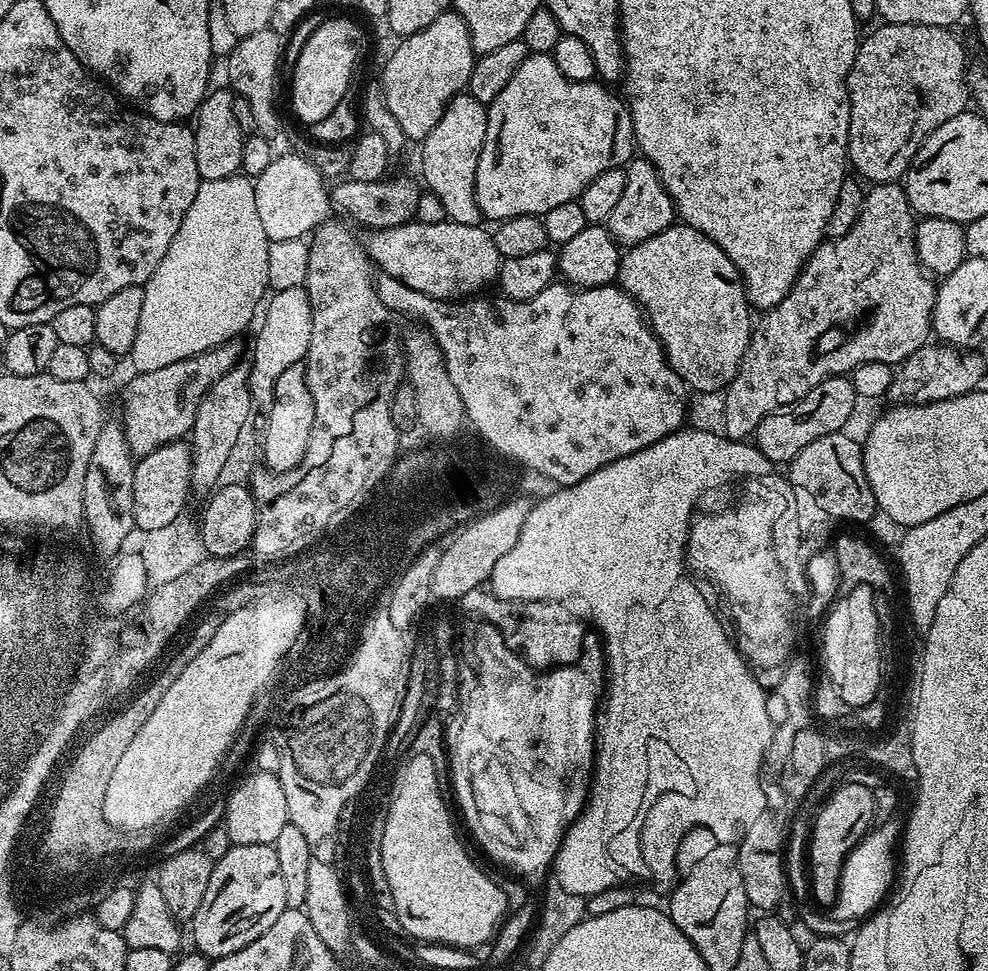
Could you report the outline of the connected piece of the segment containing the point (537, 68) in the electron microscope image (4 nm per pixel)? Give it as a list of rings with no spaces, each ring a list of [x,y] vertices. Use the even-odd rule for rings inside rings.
[[[529,54],[526,62],[522,62],[522,66],[518,66],[514,78],[510,78],[510,82],[506,82],[502,94],[498,94],[498,98],[494,98],[494,102],[487,105],[486,142],[482,146],[482,154],[478,158],[478,174],[476,175],[476,197],[478,198],[480,215],[485,221],[499,222],[519,216],[539,216],[542,218],[550,210],[554,210],[554,206],[579,198],[582,190],[586,190],[586,186],[590,186],[590,182],[594,182],[594,178],[598,178],[598,174],[602,174],[611,168],[624,168],[628,161],[633,159],[632,115],[628,113],[627,103],[619,95],[616,97],[608,88],[611,87],[596,80],[574,82],[570,78],[566,78],[562,74],[562,70],[558,70],[558,66],[554,66],[551,55]]]

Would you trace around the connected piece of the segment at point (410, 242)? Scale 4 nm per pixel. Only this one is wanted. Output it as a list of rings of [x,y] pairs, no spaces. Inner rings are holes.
[[[445,218],[442,222],[421,224],[409,222],[393,228],[381,228],[367,233],[366,247],[368,259],[380,272],[390,274],[390,278],[398,278],[398,282],[406,282],[414,290],[439,300],[459,300],[479,293],[483,284],[488,284],[500,275],[502,257],[498,246],[492,240],[492,232],[484,226],[462,226],[458,222]]]

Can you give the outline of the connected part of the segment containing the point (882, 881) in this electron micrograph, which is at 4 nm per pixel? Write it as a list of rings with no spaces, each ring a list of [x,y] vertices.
[[[897,819],[881,821],[860,840],[843,864],[839,892],[830,915],[840,922],[859,921],[876,910],[887,897],[896,877],[896,851],[902,834]]]

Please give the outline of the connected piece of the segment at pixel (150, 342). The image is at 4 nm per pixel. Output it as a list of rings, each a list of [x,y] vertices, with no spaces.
[[[244,174],[200,181],[198,194],[194,194],[194,202],[190,202],[190,210],[186,210],[186,218],[182,218],[182,226],[178,226],[170,250],[166,250],[166,258],[158,262],[158,270],[154,270],[148,283],[143,285],[142,315],[138,318],[138,334],[130,353],[133,369],[161,368],[170,366],[170,362],[202,354],[239,337],[252,315],[255,312],[257,315],[270,288],[267,278],[270,241],[266,230],[262,230],[262,218],[258,218],[255,189],[255,183]]]

